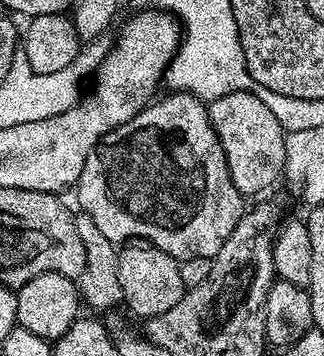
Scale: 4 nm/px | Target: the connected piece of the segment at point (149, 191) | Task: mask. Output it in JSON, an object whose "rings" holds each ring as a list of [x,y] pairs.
{"rings":[[[173,93],[168,97],[153,100],[147,109],[143,109],[138,115],[134,115],[134,119],[130,119],[126,123],[122,123],[117,129],[111,129],[104,138],[97,143],[94,151],[86,159],[86,167],[82,167],[82,175],[78,179],[78,183],[74,187],[74,194],[80,200],[79,208],[90,219],[94,219],[94,223],[98,226],[98,231],[102,231],[102,235],[106,235],[106,239],[117,243],[132,243],[139,239],[141,242],[158,247],[162,251],[166,251],[166,255],[183,259],[185,257],[215,257],[217,251],[222,247],[222,243],[226,243],[226,239],[230,239],[230,231],[234,231],[234,227],[238,227],[240,218],[246,212],[245,194],[238,191],[238,187],[234,187],[234,183],[230,179],[230,169],[226,163],[226,155],[220,146],[218,135],[214,131],[214,127],[208,118],[208,106],[199,96],[190,93]]]}

